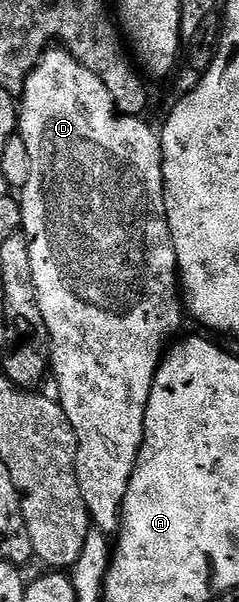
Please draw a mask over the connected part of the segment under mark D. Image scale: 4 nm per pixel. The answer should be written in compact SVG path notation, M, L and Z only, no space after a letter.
M62 48L46 50L41 56L41 60L35 65L35 71L27 78L19 106L17 134L25 140L25 148L29 148L31 161L29 184L25 184L25 188L21 191L22 233L27 235L29 242L29 260L33 264L33 284L37 292L37 304L41 308L41 316L45 316L45 328L51 337L49 370L53 378L55 374L55 382L59 385L57 401L63 407L69 424L73 424L73 432L79 441L75 467L77 484L81 484L81 496L87 505L94 529L98 533L100 530L103 534L111 535L118 531L119 524L123 521L123 501L125 492L129 488L129 480L133 476L133 468L137 465L139 450L143 446L145 412L155 374L165 357L169 343L176 337L174 334L178 332L183 318L185 319L185 302L181 297L181 275L165 208L163 144L156 127L154 130L149 123L143 121L147 120L139 116L119 113L113 96L109 96L109 88L105 88L105 84L101 84L97 75L89 72L89 68L85 68L68 50Z

